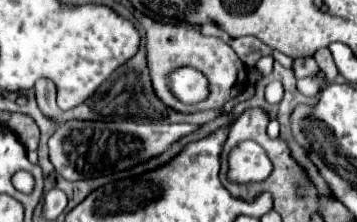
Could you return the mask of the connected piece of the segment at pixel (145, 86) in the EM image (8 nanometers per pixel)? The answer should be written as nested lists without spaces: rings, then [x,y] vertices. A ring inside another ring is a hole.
[[[145,40],[143,46],[139,46],[137,54],[129,58],[123,66],[119,66],[89,98],[87,102],[81,102],[77,108],[71,110],[73,118],[81,120],[107,120],[107,122],[119,122],[119,120],[131,120],[131,122],[187,122],[187,124],[205,124],[221,114],[221,110],[203,110],[195,114],[181,114],[177,110],[167,108],[153,92],[153,86],[149,82],[147,62],[145,62]]]

